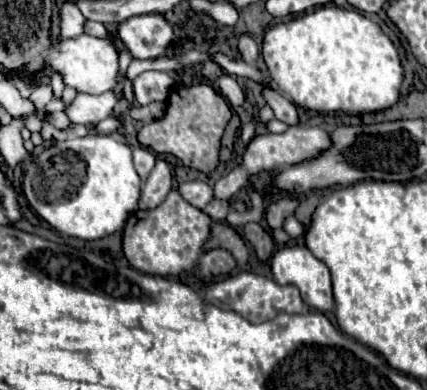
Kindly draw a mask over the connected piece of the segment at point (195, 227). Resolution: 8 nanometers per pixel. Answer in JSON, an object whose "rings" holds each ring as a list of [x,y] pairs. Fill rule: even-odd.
{"rings":[[[173,190],[167,196],[167,200],[155,210],[137,210],[129,216],[123,230],[123,254],[133,268],[153,276],[169,278],[181,272],[197,270],[201,278],[211,280],[213,276],[217,276],[217,272],[231,274],[237,268],[237,264],[229,252],[225,250],[209,252],[209,254],[201,252],[201,244],[209,236],[209,224],[211,218],[205,212],[191,206],[187,200],[181,198],[177,190]],[[167,220],[177,220],[177,232],[167,230],[169,226]]]}

